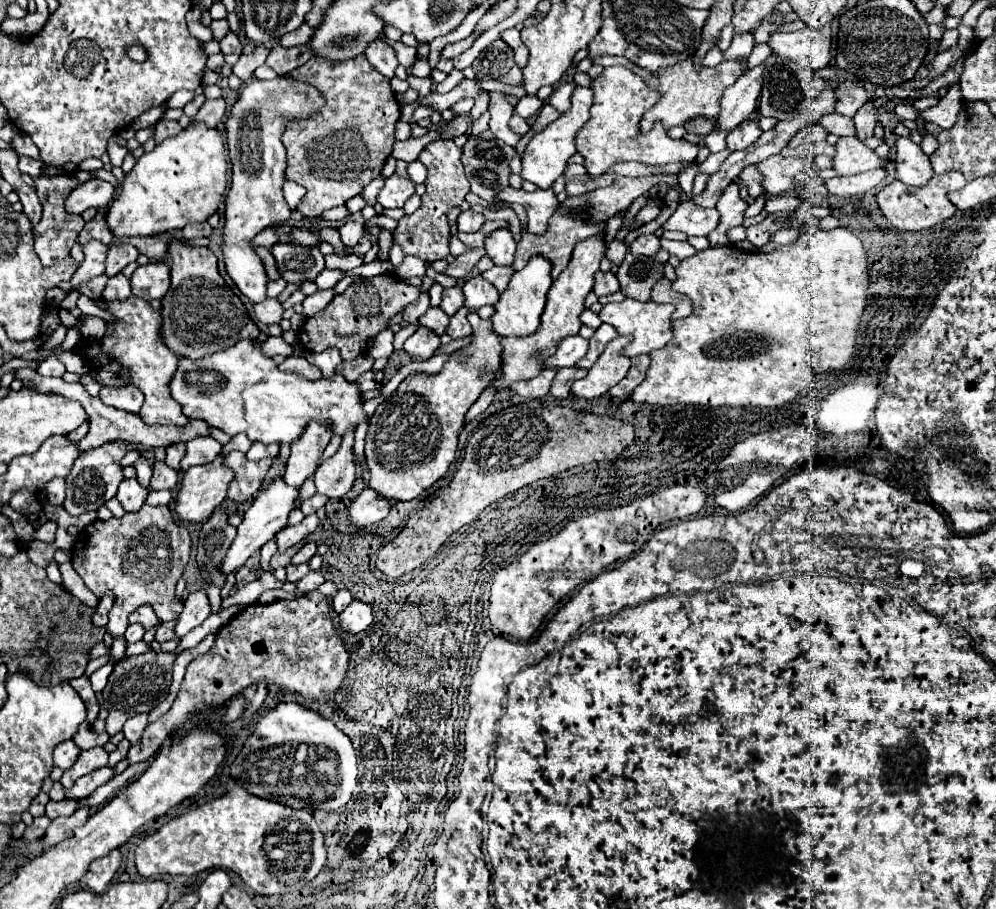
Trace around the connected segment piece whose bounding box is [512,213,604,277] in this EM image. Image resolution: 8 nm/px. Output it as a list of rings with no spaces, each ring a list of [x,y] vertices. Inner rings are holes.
[[[554,213],[550,219],[550,227],[544,235],[522,233],[522,239],[516,245],[512,269],[522,269],[532,255],[540,253],[552,261],[552,277],[558,277],[558,273],[570,261],[574,243],[592,237],[594,233],[600,233],[600,229],[604,229],[604,223],[592,225],[588,221],[582,221],[580,217],[572,217],[572,213]]]

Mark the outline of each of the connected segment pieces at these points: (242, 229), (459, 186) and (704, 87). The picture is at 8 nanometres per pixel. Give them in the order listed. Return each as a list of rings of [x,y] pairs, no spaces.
[[[276,77],[272,81],[252,79],[234,103],[226,121],[226,137],[232,161],[232,187],[226,195],[224,207],[224,265],[236,287],[252,301],[266,299],[266,271],[264,263],[252,247],[252,239],[276,221],[290,219],[292,211],[282,195],[282,181],[286,177],[286,149],[280,135],[288,119],[306,119],[324,105],[324,97],[306,83],[292,81],[288,77]]]
[[[432,141],[426,145],[426,149],[420,153],[420,163],[426,165],[428,177],[424,181],[426,193],[422,195],[422,205],[418,211],[412,215],[406,215],[400,219],[396,231],[394,231],[394,241],[400,243],[406,255],[416,255],[424,261],[438,261],[446,259],[448,251],[448,239],[450,239],[450,227],[448,227],[448,209],[462,205],[464,197],[470,191],[470,183],[464,175],[464,167],[460,161],[462,149],[456,147],[454,141]]]
[[[616,55],[596,57],[594,63],[596,65],[624,65],[628,69],[632,69],[636,75],[640,75],[650,87],[662,91],[662,99],[644,115],[642,131],[650,131],[656,121],[662,121],[664,129],[670,129],[674,125],[684,125],[686,121],[690,121],[692,117],[698,117],[698,115],[714,115],[716,117],[716,113],[720,111],[720,95],[722,95],[724,87],[732,85],[744,73],[736,61],[722,61],[714,69],[706,69],[706,67],[696,69],[692,57],[688,57],[686,61],[678,61],[676,65],[668,67],[668,69],[660,69],[660,73],[648,73],[646,69],[640,69],[638,65],[628,61],[626,57],[616,57]]]

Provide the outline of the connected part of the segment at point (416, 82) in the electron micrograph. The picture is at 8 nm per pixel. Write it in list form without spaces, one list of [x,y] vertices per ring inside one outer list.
[[[409,75],[407,80],[410,84],[410,87],[418,91],[419,97],[425,97],[430,93],[431,86],[432,86],[432,81],[430,77],[415,78],[413,75]]]

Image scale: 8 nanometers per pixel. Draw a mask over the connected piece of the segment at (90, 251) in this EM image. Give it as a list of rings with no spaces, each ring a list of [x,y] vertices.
[[[88,241],[88,245],[84,245],[84,261],[78,267],[78,271],[74,273],[74,277],[64,283],[58,285],[60,289],[68,291],[68,289],[78,289],[80,283],[96,277],[96,275],[104,275],[104,261],[106,261],[106,253],[108,253],[110,245],[104,245],[100,241]]]

